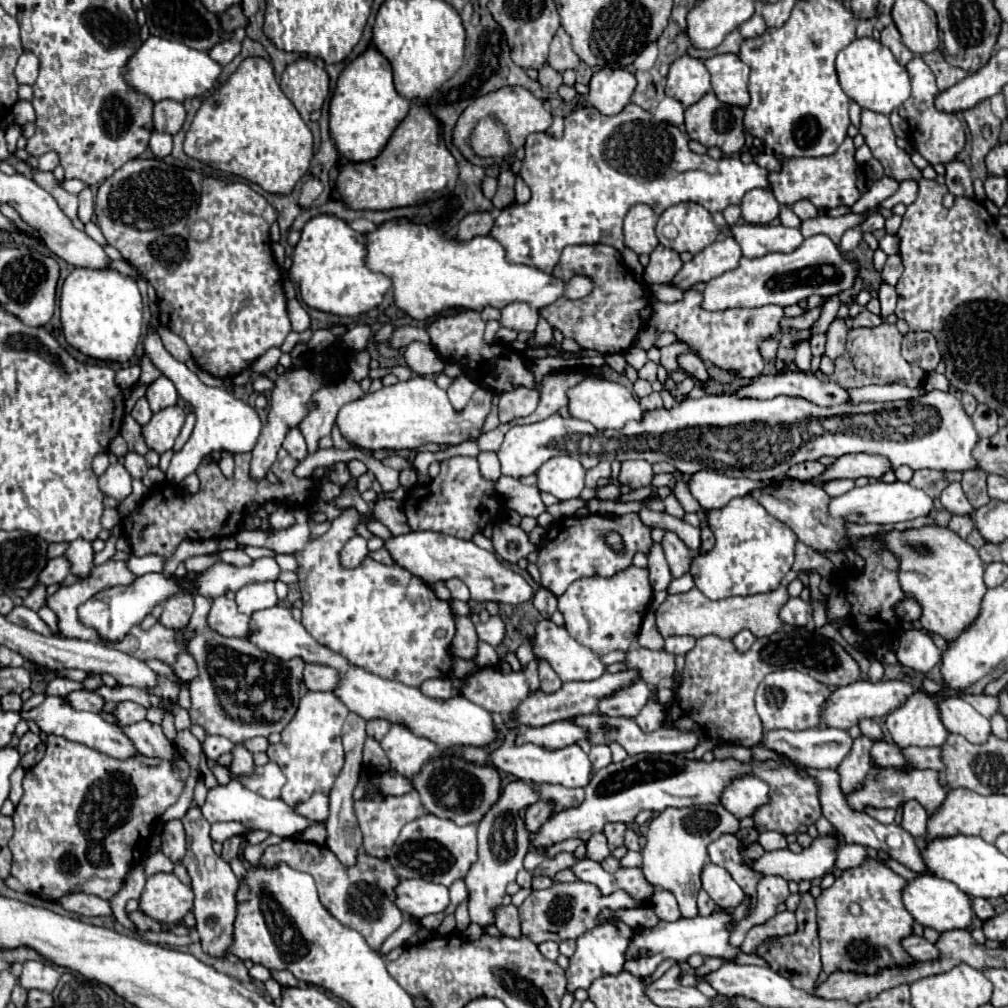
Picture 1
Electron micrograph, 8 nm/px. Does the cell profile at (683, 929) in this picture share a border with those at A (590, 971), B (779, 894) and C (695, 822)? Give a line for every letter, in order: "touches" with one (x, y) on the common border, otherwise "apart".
A: touches (628, 951)
B: touches (730, 937)
C: touches (689, 917)

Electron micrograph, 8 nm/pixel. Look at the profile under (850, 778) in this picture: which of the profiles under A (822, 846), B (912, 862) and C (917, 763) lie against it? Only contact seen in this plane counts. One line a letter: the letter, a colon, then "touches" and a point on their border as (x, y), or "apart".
A: apart
B: touches (839, 782)
C: apart

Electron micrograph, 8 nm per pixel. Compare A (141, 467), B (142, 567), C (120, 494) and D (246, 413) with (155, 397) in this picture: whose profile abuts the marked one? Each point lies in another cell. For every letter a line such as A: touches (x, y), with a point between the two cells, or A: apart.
A: apart
B: apart
C: apart
D: touches (172, 383)

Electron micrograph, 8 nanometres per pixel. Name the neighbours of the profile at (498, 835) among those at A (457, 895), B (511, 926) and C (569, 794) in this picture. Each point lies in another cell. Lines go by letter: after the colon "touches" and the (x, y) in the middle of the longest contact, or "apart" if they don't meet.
A: touches (466, 888)
B: touches (494, 913)
C: touches (536, 789)

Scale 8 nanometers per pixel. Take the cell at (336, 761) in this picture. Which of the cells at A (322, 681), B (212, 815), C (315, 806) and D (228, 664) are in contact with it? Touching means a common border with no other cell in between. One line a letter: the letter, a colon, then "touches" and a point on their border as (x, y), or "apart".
A: touches (319, 690)
B: touches (284, 802)
C: touches (311, 795)
D: touches (294, 712)

